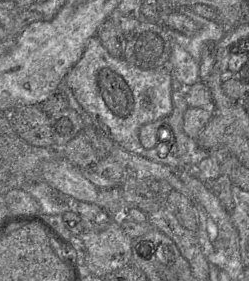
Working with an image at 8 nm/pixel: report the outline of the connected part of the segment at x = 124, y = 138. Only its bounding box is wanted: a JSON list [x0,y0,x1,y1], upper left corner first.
[63,35,172,163]

